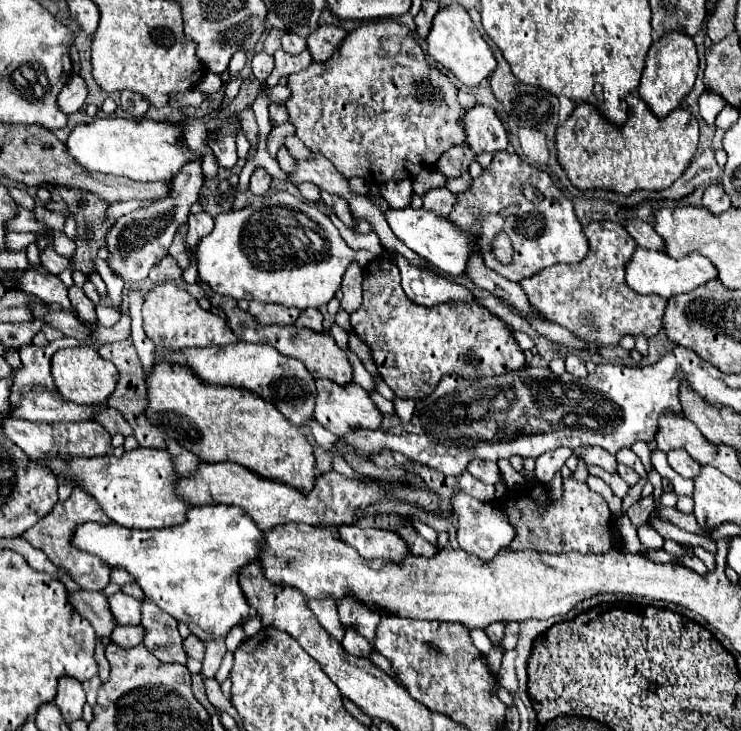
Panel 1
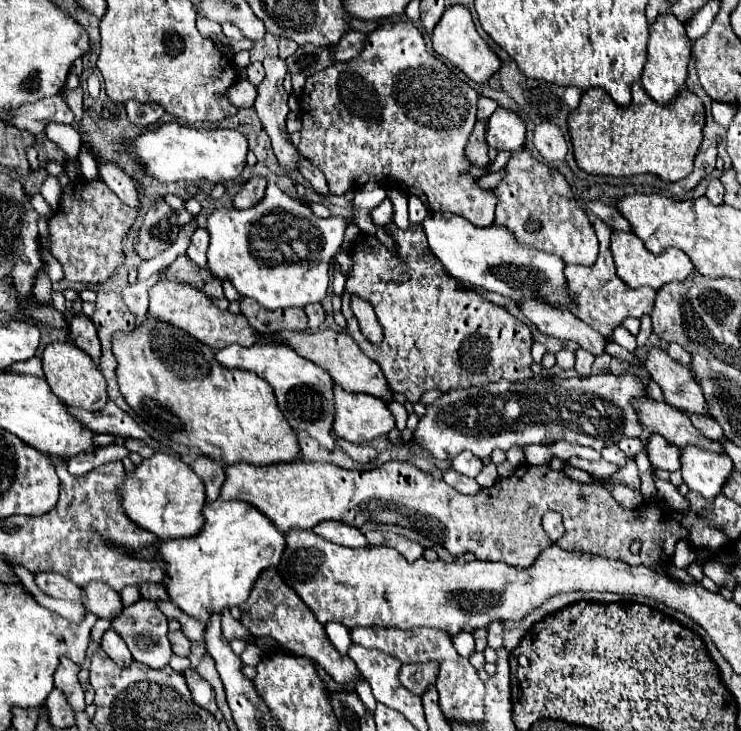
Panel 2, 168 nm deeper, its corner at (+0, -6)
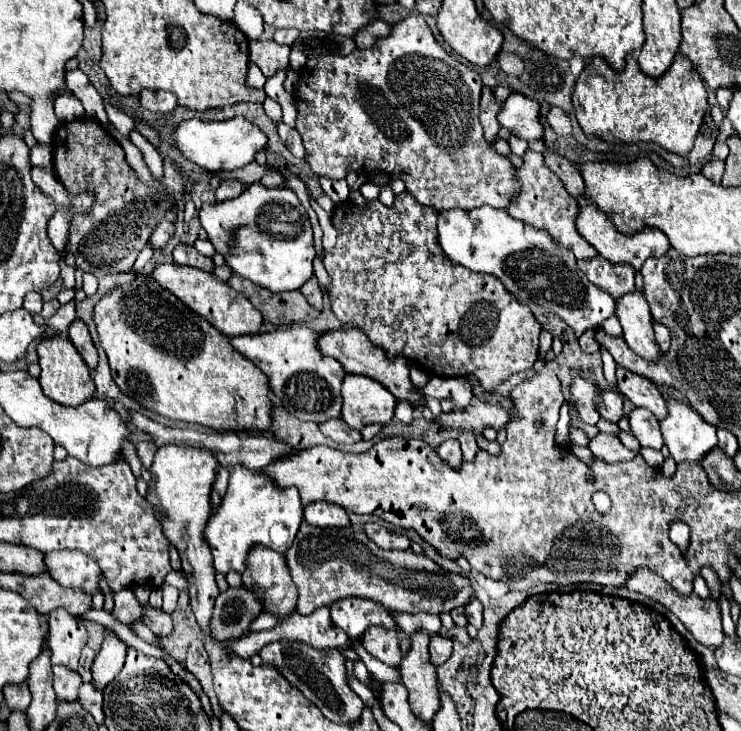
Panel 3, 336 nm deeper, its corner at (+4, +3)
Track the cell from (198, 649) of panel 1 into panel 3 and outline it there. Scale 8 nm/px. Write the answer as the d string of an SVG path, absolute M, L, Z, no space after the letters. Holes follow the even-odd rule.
M149 604L145 606L145 620L143 620L143 624L149 626L155 634L171 634L171 632L173 632L171 616L165 614L163 610L151 608Z

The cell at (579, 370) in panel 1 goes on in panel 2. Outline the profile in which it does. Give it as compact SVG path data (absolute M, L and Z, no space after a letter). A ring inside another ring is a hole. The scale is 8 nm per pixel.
M577 349L575 351L575 371L585 377L591 373L591 365L593 365L593 355L587 353L585 349Z

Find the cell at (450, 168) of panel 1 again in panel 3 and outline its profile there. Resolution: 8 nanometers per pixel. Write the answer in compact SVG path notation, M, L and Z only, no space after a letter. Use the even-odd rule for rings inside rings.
M483 86L483 96L481 96L481 124L485 130L485 138L493 140L499 132L497 124L497 112L501 110L501 104L495 100L493 90L489 86Z

